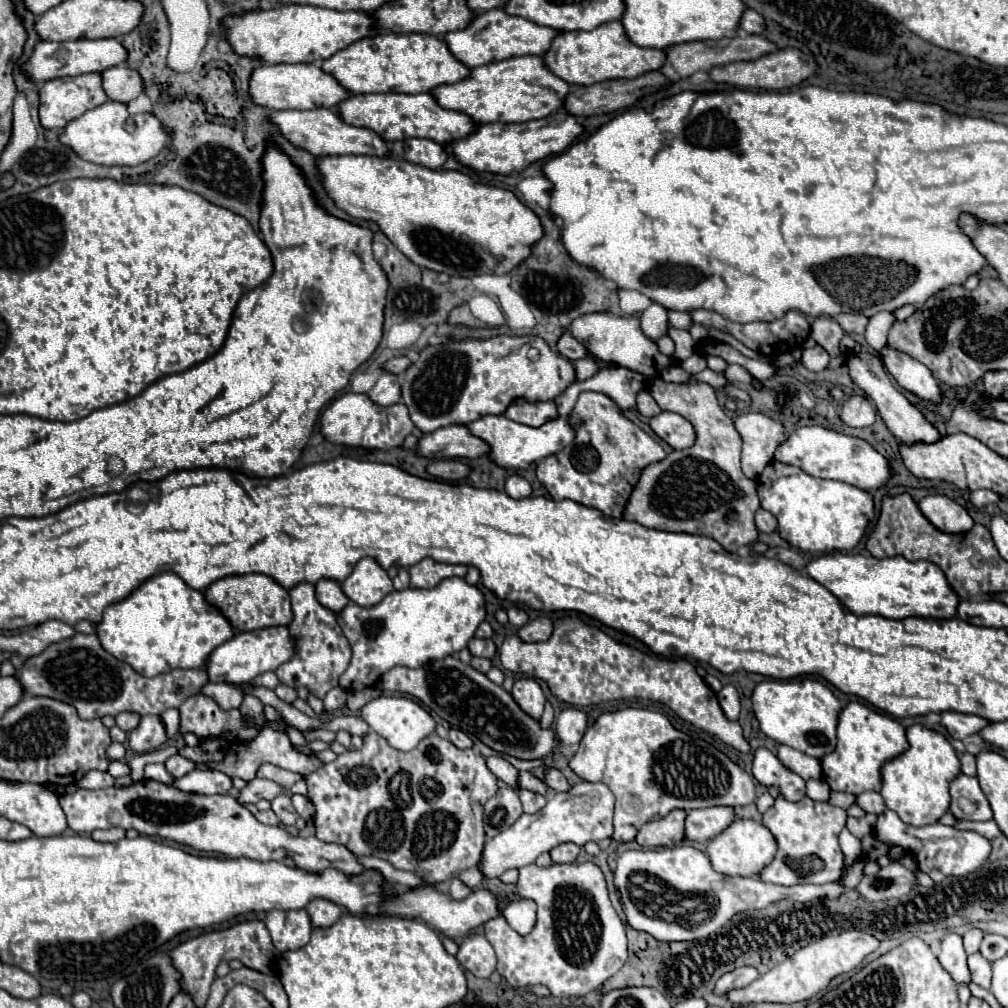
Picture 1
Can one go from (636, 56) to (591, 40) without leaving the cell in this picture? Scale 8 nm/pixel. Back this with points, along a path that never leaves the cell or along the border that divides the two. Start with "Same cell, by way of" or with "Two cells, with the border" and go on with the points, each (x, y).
Same cell, by way of (622, 49), (600, 54)

